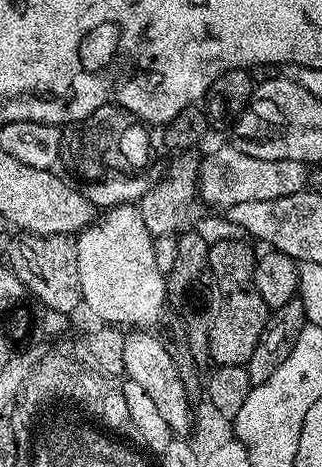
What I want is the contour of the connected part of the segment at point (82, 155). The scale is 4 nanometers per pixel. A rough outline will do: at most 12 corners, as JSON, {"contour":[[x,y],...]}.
{"contour":[[105,105],[62,129],[60,161],[78,177],[138,175],[150,133]]}

